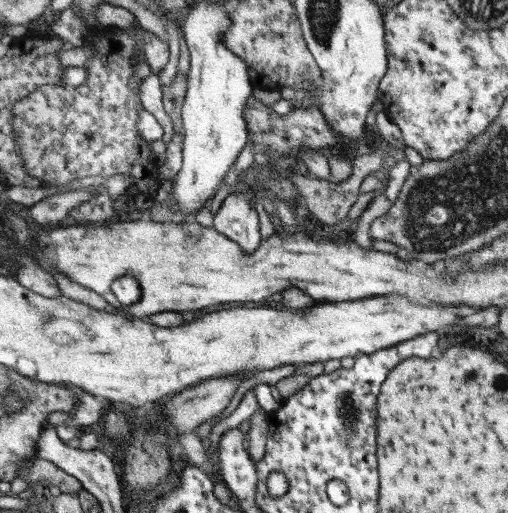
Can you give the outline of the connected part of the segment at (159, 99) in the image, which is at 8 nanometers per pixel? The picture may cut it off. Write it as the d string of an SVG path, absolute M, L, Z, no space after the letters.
M151 73L140 84L139 95L144 108L149 110L151 114L154 114L158 123L163 127L163 141L165 141L165 144L168 144L174 135L174 130L171 117L169 117L165 112L165 107L163 107L163 90L161 88L159 76Z

